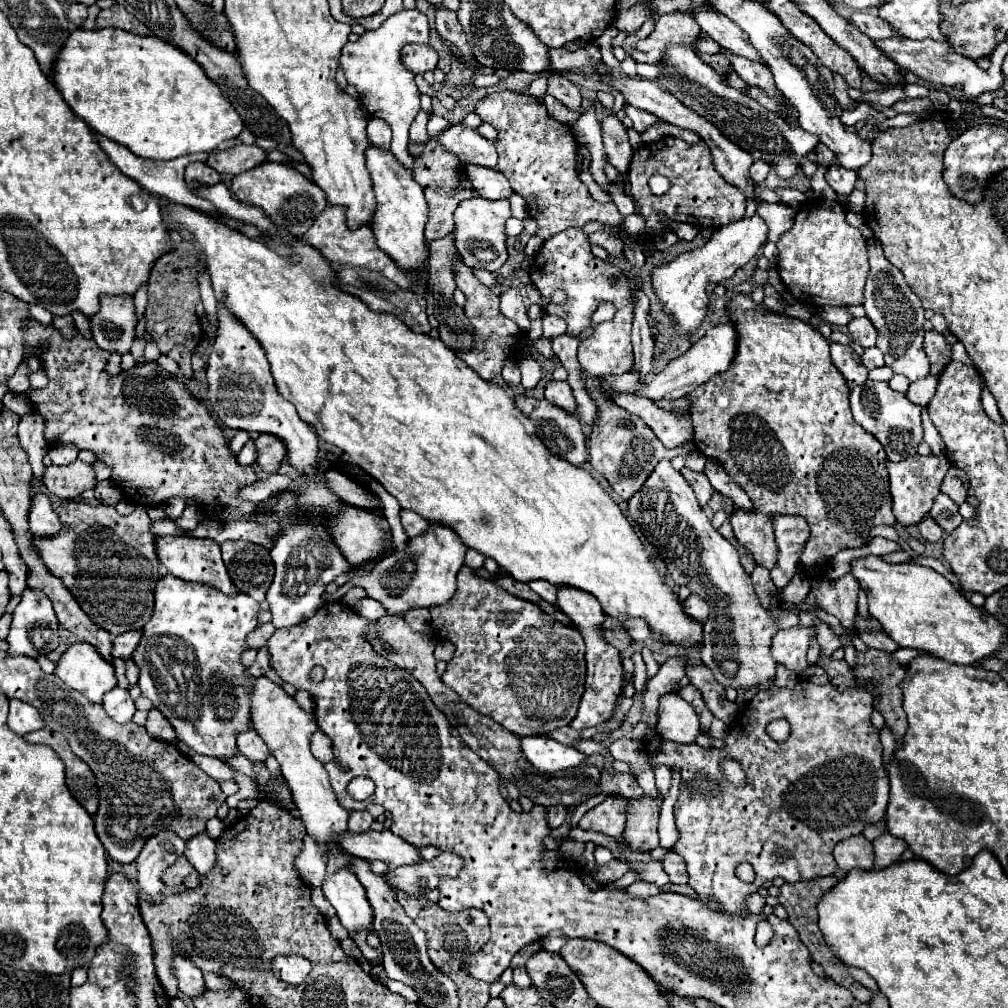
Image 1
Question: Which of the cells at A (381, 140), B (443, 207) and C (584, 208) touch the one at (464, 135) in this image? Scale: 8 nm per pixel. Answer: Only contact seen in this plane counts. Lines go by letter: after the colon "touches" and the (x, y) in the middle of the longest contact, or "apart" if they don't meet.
A: apart
B: touches (448, 151)
C: touches (496, 151)

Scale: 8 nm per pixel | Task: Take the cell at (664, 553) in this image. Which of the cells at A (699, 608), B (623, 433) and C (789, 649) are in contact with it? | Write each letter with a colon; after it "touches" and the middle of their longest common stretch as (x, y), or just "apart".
A: touches (706, 603)
B: touches (647, 478)
C: touches (770, 652)

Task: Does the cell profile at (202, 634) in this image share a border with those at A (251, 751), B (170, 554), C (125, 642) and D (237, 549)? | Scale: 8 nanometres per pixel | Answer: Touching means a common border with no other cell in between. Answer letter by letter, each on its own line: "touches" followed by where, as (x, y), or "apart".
A: touches (237, 737)
B: touches (202, 582)
C: touches (137, 644)
D: touches (250, 595)

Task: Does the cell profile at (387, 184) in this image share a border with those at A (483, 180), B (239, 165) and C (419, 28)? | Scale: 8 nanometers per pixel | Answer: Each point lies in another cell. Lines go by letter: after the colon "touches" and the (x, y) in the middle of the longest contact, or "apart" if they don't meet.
A: apart
B: apart
C: touches (399, 160)

